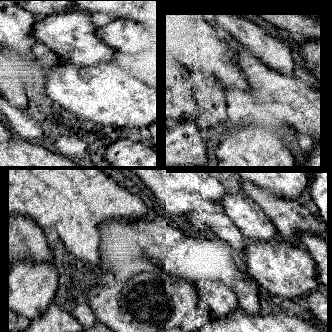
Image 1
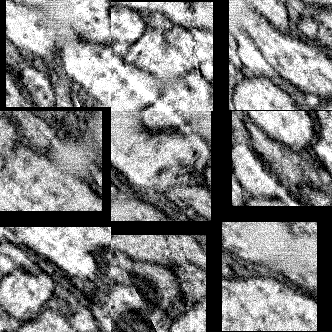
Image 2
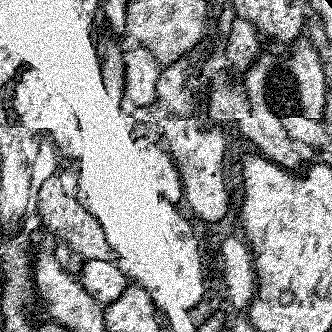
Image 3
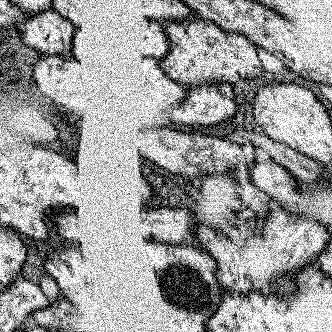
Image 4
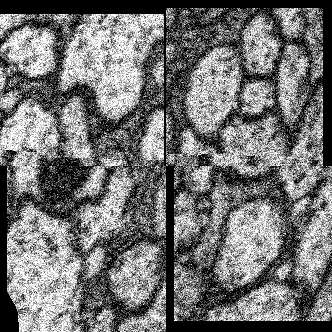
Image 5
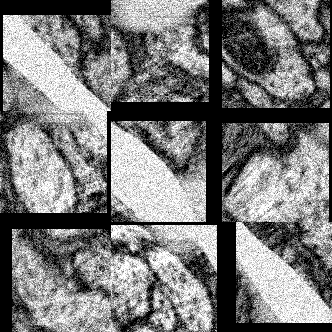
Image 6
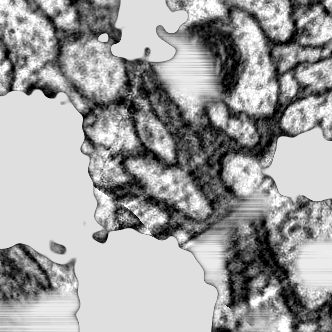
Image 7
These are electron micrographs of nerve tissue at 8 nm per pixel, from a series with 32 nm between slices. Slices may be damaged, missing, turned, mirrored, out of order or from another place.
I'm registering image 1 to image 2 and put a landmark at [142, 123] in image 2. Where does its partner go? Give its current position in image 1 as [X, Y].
[148, 137]

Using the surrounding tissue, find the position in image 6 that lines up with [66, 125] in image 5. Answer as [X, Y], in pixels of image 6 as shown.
[273, 100]

